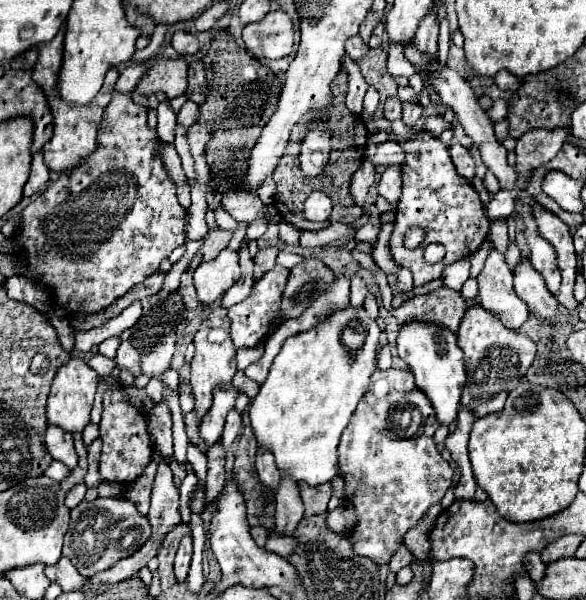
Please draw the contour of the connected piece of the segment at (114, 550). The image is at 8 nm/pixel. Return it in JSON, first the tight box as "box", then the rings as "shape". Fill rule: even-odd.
{"box":[66,497,152,577],"shape":[[[110,497],[110,499],[96,499],[94,503],[82,501],[74,511],[72,511],[72,531],[84,531],[86,527],[92,525],[92,519],[104,513],[106,517],[110,517],[110,529],[102,531],[98,535],[98,543],[96,547],[72,547],[66,549],[66,555],[70,557],[70,561],[74,563],[74,567],[84,575],[84,577],[92,577],[112,565],[116,565],[120,559],[134,555],[152,535],[152,529],[148,525],[148,515],[140,515],[140,511],[136,509],[136,503],[132,503],[130,499],[122,499],[122,497]]]}

